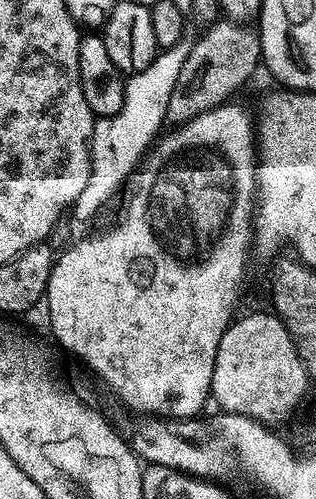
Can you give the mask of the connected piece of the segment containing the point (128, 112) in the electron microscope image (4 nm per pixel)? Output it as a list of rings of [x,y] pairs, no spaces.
[[[184,41],[176,47],[160,50],[155,60],[145,69],[134,72],[125,82],[125,105],[121,113],[113,113],[104,119],[96,118],[91,134],[91,172],[81,197],[77,197],[73,214],[79,219],[91,219],[115,194],[119,186],[131,175],[131,170],[139,163],[139,158],[148,154],[149,148],[160,138],[167,123],[169,97],[173,85],[181,77],[181,65],[185,65],[191,43]]]

